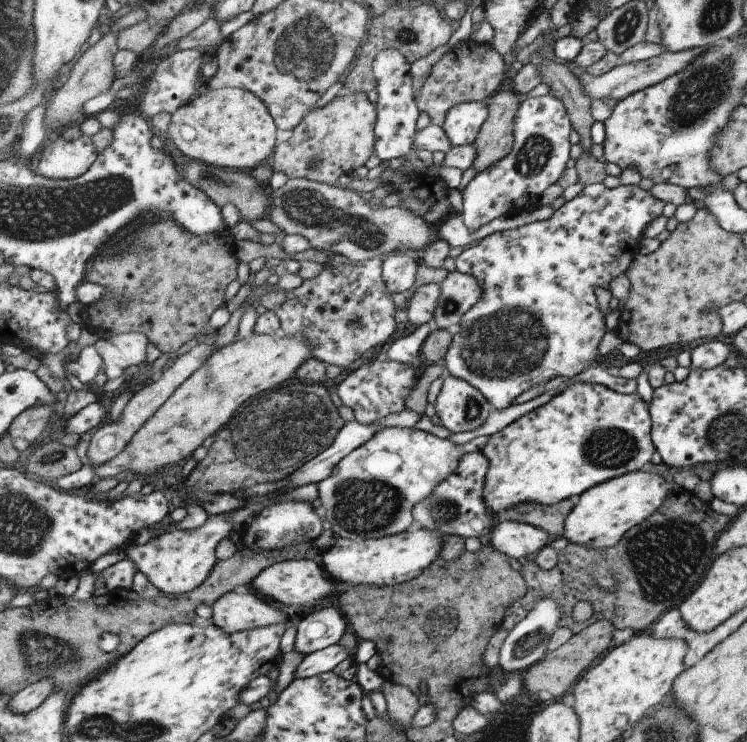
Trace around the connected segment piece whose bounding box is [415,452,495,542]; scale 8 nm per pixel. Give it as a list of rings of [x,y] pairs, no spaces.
[[[475,452],[463,459],[459,464],[458,471],[451,475],[449,480],[445,480],[443,484],[439,484],[439,488],[435,488],[435,494],[429,500],[423,500],[417,508],[415,508],[415,527],[429,528],[429,530],[439,530],[443,534],[451,536],[459,536],[463,539],[467,537],[475,537],[479,540],[488,541],[495,524],[491,522],[494,513],[485,505],[485,482],[487,482],[487,474],[489,474],[489,458],[483,452]]]

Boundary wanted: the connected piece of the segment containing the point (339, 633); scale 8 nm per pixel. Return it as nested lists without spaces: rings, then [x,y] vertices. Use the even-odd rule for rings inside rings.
[[[336,604],[326,606],[314,614],[296,622],[295,652],[309,654],[337,645],[351,630],[349,618],[335,609]]]

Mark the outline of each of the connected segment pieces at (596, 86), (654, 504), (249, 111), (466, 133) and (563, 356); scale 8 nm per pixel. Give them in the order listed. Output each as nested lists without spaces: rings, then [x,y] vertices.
[[[709,46],[703,48],[689,48],[689,50],[683,50],[683,52],[663,52],[658,56],[644,61],[630,64],[623,63],[613,68],[611,72],[603,74],[603,76],[593,76],[593,74],[587,73],[585,70],[576,70],[577,78],[581,80],[585,92],[587,92],[587,96],[591,96],[591,100],[613,98],[613,100],[623,101],[625,98],[643,91],[645,88],[666,80],[669,76],[673,76],[675,72],[683,70],[683,68],[687,67],[687,64],[691,64],[691,60],[693,60],[697,54],[701,54],[701,52],[707,50],[707,48],[709,48]]]
[[[649,472],[627,473],[599,484],[580,496],[567,520],[563,537],[572,544],[604,550],[620,544],[627,532],[649,520],[670,498],[671,484],[663,476]]]
[[[236,87],[207,88],[172,115],[167,132],[176,147],[201,164],[236,171],[250,171],[270,162],[277,148],[274,117],[265,102],[253,92]]]
[[[483,101],[459,104],[449,110],[443,130],[454,147],[469,146],[478,140],[483,124],[490,119],[490,110]]]
[[[598,183],[585,187],[548,220],[494,232],[475,246],[461,249],[454,260],[455,267],[479,278],[483,295],[455,330],[454,343],[444,360],[451,375],[475,386],[495,409],[502,410],[513,406],[517,396],[533,387],[547,384],[557,376],[575,378],[594,367],[599,358],[599,344],[608,332],[595,288],[608,289],[617,276],[626,275],[639,255],[646,228],[663,214],[665,206],[663,200],[641,186],[609,189]]]

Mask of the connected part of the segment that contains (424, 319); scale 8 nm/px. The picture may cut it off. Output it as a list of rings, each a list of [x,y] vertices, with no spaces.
[[[423,284],[413,293],[407,307],[406,319],[416,328],[435,325],[435,314],[442,294],[442,284]]]

